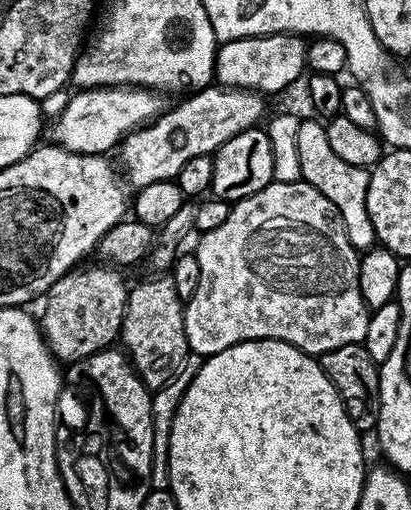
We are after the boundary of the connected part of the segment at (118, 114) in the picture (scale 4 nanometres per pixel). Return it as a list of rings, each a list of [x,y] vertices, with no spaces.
[[[107,85],[100,89],[83,89],[74,94],[53,125],[51,141],[76,153],[108,154],[108,149],[116,150],[134,129],[149,124],[163,112],[162,94],[151,89]]]

